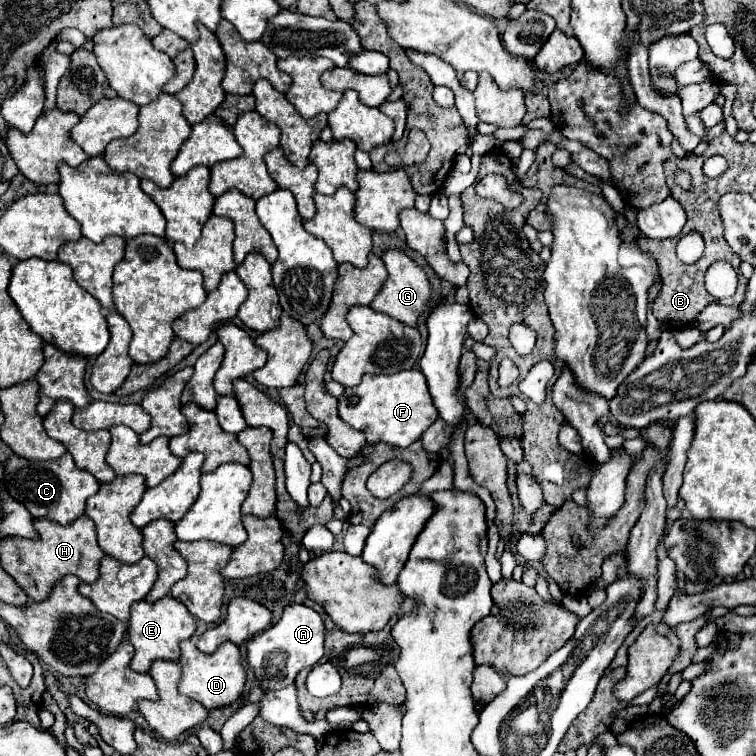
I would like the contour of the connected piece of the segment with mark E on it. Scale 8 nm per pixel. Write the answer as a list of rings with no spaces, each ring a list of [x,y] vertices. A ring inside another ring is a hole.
[[[166,596],[154,604],[148,604],[146,600],[136,602],[130,612],[128,620],[128,634],[130,644],[136,648],[136,654],[130,662],[130,668],[134,672],[146,674],[156,660],[178,660],[180,658],[180,642],[190,640],[196,632],[196,620],[188,612],[188,608],[174,600],[172,596]]]

